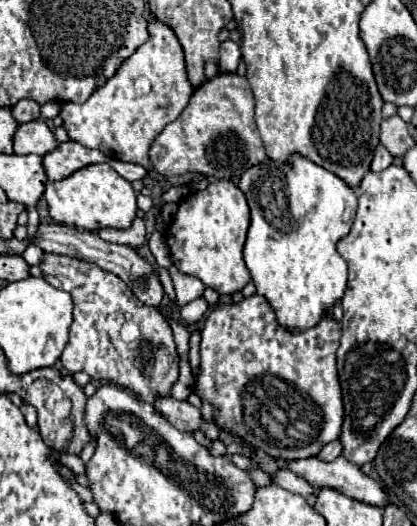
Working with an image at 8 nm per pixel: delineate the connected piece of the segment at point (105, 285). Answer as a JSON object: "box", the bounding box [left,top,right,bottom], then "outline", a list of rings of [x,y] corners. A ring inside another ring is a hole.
{"box":[40,254,180,404],"outline":[[[46,254],[40,268],[48,284],[72,294],[74,298],[70,340],[60,358],[62,366],[70,374],[84,370],[92,376],[92,380],[118,384],[150,404],[156,400],[156,396],[170,396],[170,390],[178,380],[180,356],[172,328],[158,308],[140,302],[118,276],[96,268],[96,264],[88,264],[70,256]],[[128,320],[136,322],[140,328],[140,336],[134,342],[122,340],[122,326]]]}

